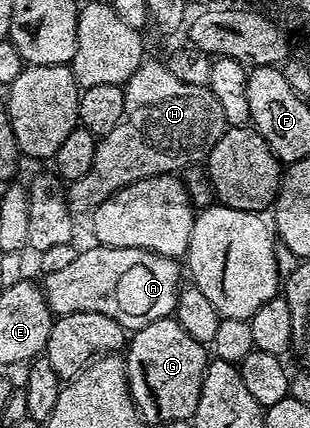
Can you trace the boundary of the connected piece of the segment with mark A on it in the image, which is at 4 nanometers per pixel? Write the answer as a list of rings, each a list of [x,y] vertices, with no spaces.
[[[95,244],[94,249],[82,249],[61,271],[45,274],[44,288],[46,301],[56,315],[75,313],[76,311],[96,311],[116,319],[123,329],[137,331],[156,319],[171,316],[178,301],[178,290],[181,286],[181,264],[172,257],[164,257],[156,252],[148,252],[140,247],[108,247]]]

